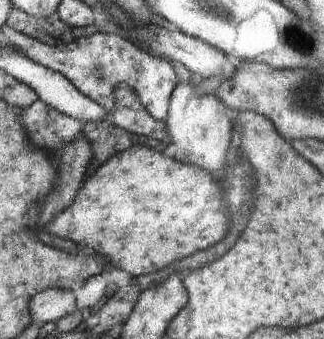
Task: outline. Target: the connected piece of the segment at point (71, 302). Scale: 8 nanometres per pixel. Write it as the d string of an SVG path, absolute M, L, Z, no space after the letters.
M47 289L43 293L39 293L33 301L31 301L31 309L33 309L33 319L35 323L57 323L61 317L71 315L75 311L79 311L75 296L69 289Z

